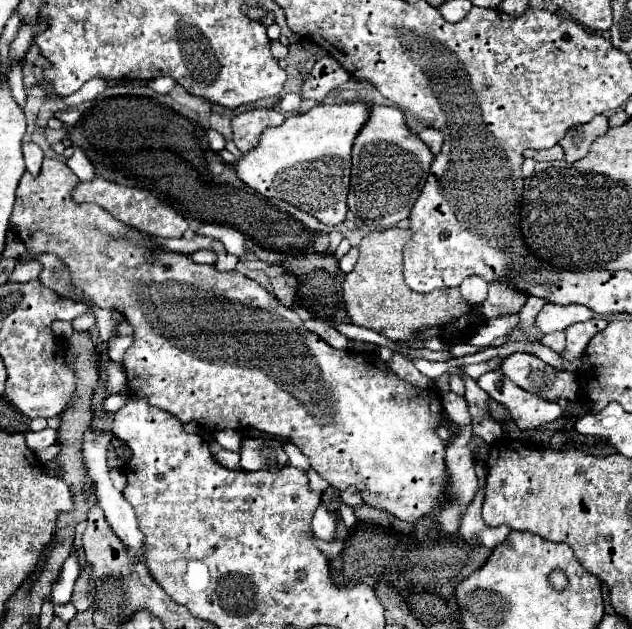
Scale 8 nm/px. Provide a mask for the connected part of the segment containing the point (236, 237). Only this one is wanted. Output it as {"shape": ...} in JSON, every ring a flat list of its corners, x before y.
{"shape":[[204,223,204,225,198,229,198,233,222,241,224,247,226,247,226,251,228,251,228,253,234,253,234,255,240,257,240,259,248,255,244,235,242,235,240,231,236,231,236,229,232,229,232,227,222,227,222,225,210,225,210,223]]}

